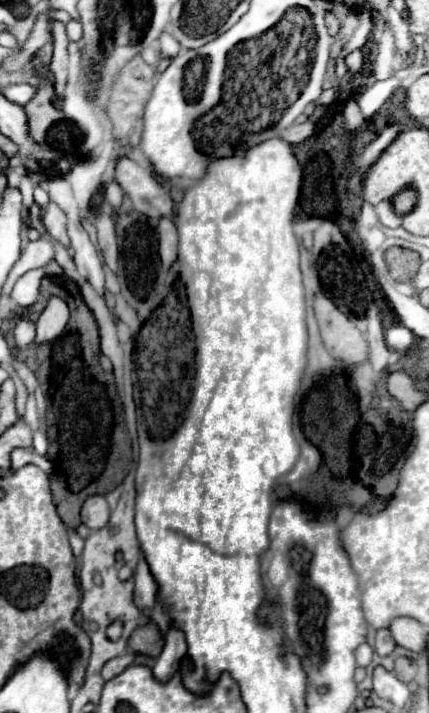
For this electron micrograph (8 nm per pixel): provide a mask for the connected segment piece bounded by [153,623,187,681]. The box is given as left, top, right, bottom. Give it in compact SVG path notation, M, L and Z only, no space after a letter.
M169 623L169 631L165 637L165 647L161 651L161 655L157 657L157 663L153 667L153 675L159 681L167 681L171 679L177 669L181 667L181 661L187 653L187 643L185 643L185 635L181 629L177 629L173 623Z

